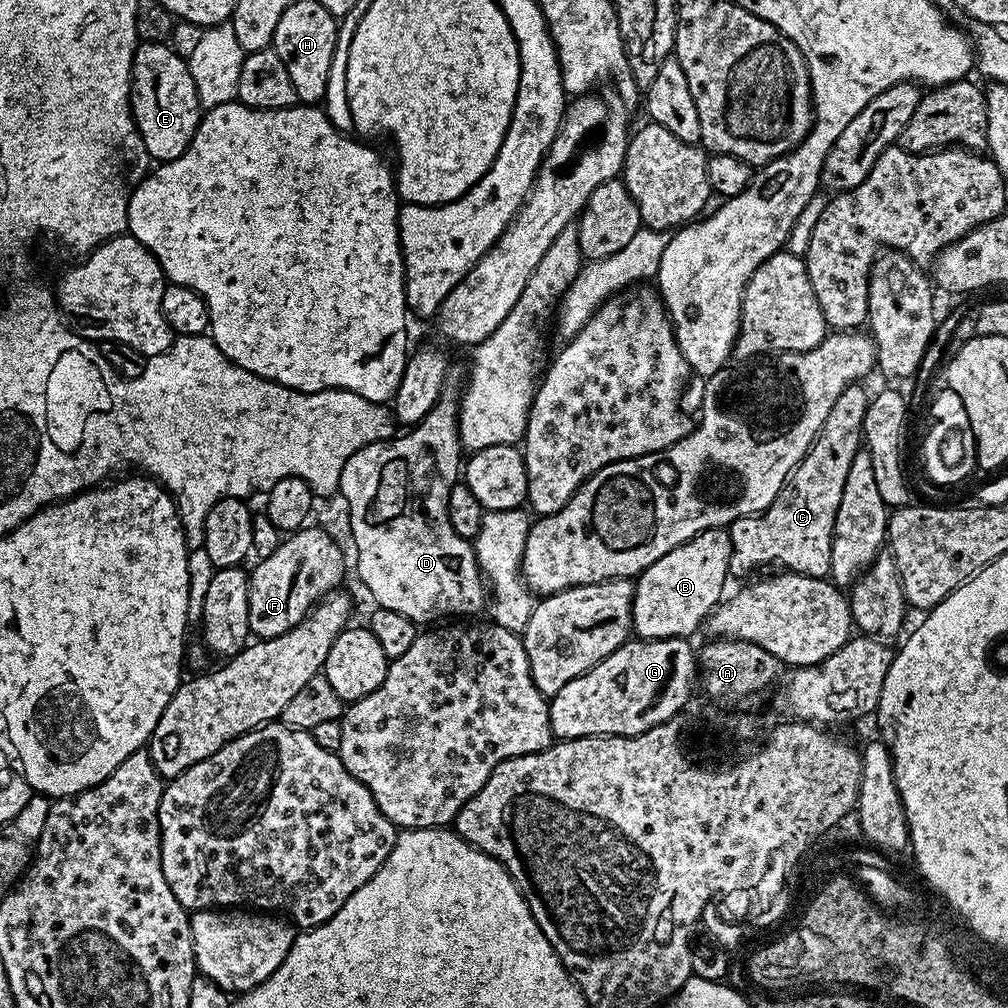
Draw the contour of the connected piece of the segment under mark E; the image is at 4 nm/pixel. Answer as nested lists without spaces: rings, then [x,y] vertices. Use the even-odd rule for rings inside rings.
[[[141,43],[132,63],[132,118],[149,157],[163,162],[178,158],[190,146],[200,125],[202,109],[188,61],[167,43]]]

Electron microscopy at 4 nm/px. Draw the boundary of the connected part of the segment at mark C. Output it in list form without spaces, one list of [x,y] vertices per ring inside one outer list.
[[[857,382],[846,386],[846,390],[842,390],[842,394],[838,394],[838,400],[834,402],[834,408],[830,410],[830,418],[826,418],[826,422],[822,426],[822,430],[816,433],[816,441],[810,446],[810,450],[796,465],[792,471],[787,482],[782,486],[782,490],[774,498],[774,502],[766,511],[761,512],[755,516],[740,516],[727,529],[728,537],[732,540],[732,557],[728,563],[729,577],[736,578],[736,576],[744,576],[747,572],[752,572],[755,568],[760,568],[763,564],[780,563],[781,569],[790,572],[799,572],[804,576],[827,577],[832,571],[832,534],[834,532],[834,522],[838,514],[838,502],[842,502],[842,486],[846,486],[846,473],[850,471],[850,462],[854,462],[854,454],[861,451],[862,437],[864,434],[864,419],[866,418],[866,410],[868,409],[868,402],[870,399],[870,392],[864,389],[863,383]]]

